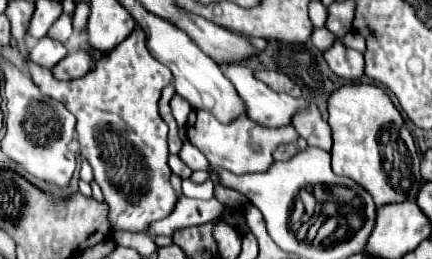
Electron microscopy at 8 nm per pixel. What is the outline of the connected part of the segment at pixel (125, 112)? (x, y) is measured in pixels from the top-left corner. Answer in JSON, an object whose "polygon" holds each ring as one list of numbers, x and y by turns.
{"polygon":[[135,28,129,34,129,38,125,38,119,46,115,46,111,52,103,54,97,60,95,70,91,70,79,80,57,82,51,76,51,70,45,70,31,62,27,62,27,66,29,66,31,78,43,90,43,94,61,102,75,116,77,120,75,132,79,140,79,150,81,150,81,156,91,164,95,182,103,190,105,204,109,206,107,218,111,220,111,232,119,232,119,230,145,232,151,222,171,214,177,202,177,194,173,192,169,184,171,170,167,166,167,124,161,120,157,112,161,90,171,82,171,70,149,54,149,50,145,48,143,30]]}

